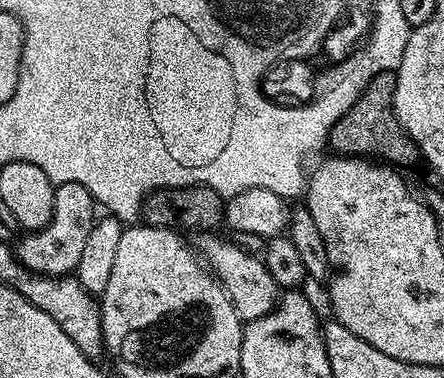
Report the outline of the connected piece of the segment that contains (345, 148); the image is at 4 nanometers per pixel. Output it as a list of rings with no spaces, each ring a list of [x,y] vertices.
[[[384,71],[370,79],[359,101],[355,101],[352,109],[339,117],[339,121],[335,121],[329,131],[328,146],[333,146],[332,150],[338,155],[380,157],[386,164],[397,169],[406,169],[405,167],[413,167],[419,163],[417,144],[411,141],[393,112],[393,94],[396,88],[397,77],[392,71]]]

